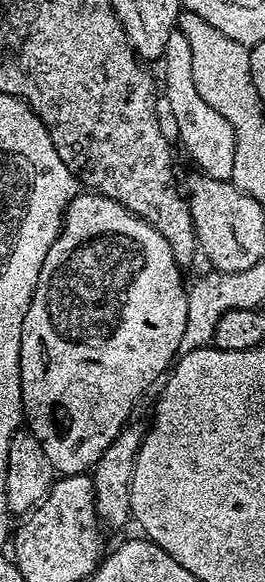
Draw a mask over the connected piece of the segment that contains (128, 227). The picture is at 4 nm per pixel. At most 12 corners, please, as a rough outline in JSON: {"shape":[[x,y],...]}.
{"shape":[[71,200],[21,327],[25,425],[93,470],[172,368],[169,243]]}

